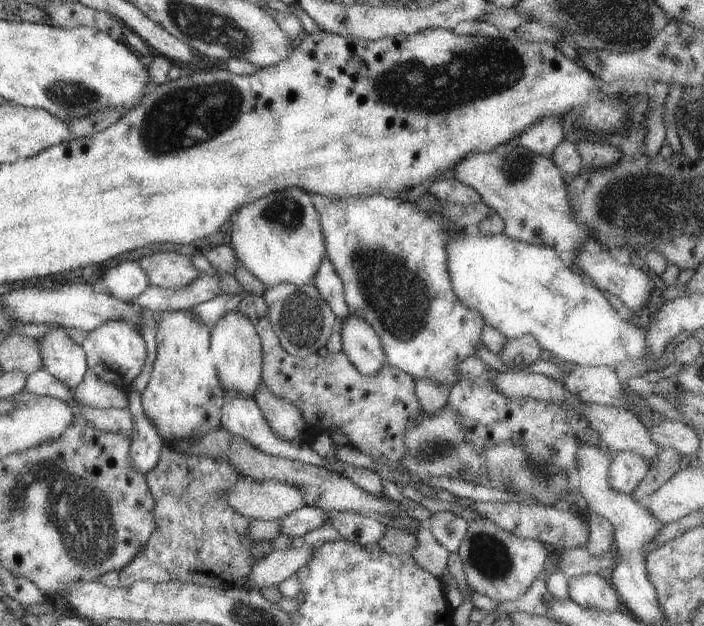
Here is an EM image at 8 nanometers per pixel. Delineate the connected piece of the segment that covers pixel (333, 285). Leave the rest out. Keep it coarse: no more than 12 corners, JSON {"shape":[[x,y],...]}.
{"shape":[[323,261],[313,285],[340,323],[350,315],[344,284]]}

